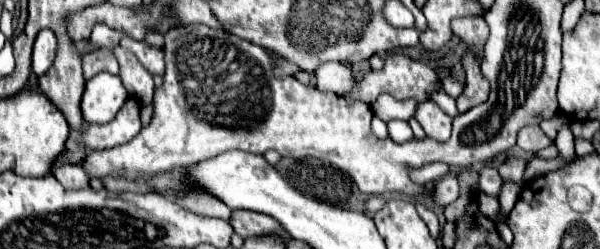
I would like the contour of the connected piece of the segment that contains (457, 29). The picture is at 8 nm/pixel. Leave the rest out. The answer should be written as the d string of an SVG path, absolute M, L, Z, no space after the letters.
M465 16L455 18L451 22L453 34L457 34L467 46L473 46L479 52L479 58L483 58L483 46L489 36L489 28L481 16Z

